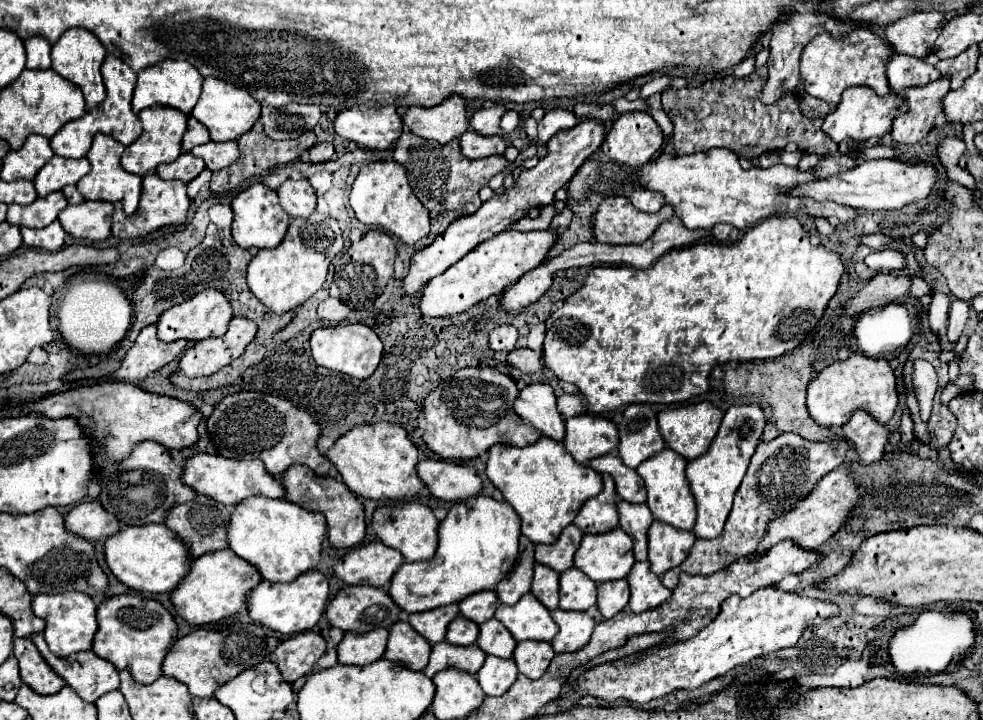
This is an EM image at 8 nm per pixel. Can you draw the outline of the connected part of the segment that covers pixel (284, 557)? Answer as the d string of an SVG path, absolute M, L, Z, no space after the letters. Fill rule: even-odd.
M252 496L232 512L228 542L230 548L258 568L268 582L292 582L300 574L314 570L322 558L322 544L328 538L328 524L320 512L308 512L286 500Z

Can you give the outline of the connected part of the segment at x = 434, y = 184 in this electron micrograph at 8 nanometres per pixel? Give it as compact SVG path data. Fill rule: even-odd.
M404 130L400 140L394 146L394 160L406 168L408 182L416 192L418 200L434 214L442 214L444 210L458 210L464 214L472 214L482 206L478 198L478 190L490 182L496 174L504 172L512 162L504 156L488 156L480 160L468 160L460 154L458 140L448 144L438 144L436 140L424 140L410 130Z

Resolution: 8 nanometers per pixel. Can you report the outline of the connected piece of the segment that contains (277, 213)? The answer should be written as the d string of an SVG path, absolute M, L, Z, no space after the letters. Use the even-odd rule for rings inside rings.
M252 184L244 192L240 192L232 200L232 210L234 210L234 224L232 224L232 236L234 242L240 248L276 248L288 230L288 214L278 202L278 194L270 190L264 184Z

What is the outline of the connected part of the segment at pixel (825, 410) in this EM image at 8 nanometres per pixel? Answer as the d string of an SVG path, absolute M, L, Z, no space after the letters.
M852 354L848 360L834 362L816 374L808 384L808 412L822 426L844 426L852 412L868 410L878 422L888 424L898 408L898 384L894 368L884 358Z

